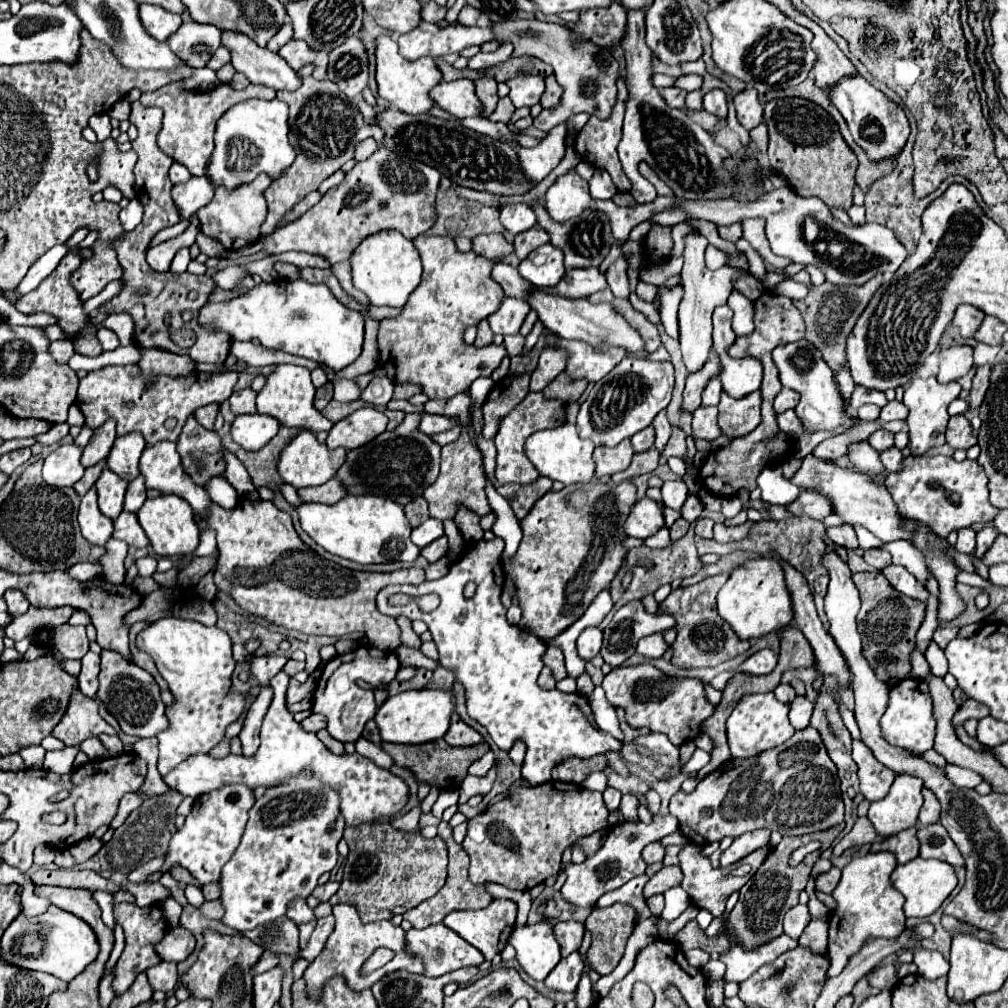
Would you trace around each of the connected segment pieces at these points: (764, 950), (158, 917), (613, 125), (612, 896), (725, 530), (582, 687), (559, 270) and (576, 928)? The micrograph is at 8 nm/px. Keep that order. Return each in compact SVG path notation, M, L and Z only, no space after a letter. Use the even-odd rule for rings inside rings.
M782 934L780 938L760 946L758 950L754 950L752 954L746 954L742 946L740 946L734 936L732 936L732 946L726 954L720 956L720 960L726 964L726 974L724 980L726 982L744 982L748 980L758 968L772 964L778 956L782 956L788 950L794 950L798 946L796 940L788 938L786 934Z
M120 902L120 904L114 904L114 918L122 926L124 938L126 938L124 952L116 962L116 974L114 974L114 980L112 980L112 990L114 990L116 996L120 996L122 992L126 992L132 986L134 978L140 972L144 972L150 966L156 966L156 962L160 962L154 946L156 946L158 940L162 940L166 936L166 930L170 930L170 926L168 926L166 916L164 916L164 912L158 904L150 904L150 906L140 908L140 906L130 904L130 902Z
M618 78L616 86L618 86L618 98L616 98L616 104L614 104L614 110L612 110L610 118L598 120L598 118L590 116L590 120L584 124L584 128L576 134L574 148L582 156L584 162L592 164L594 168L606 170L612 176L612 180L614 180L614 184L620 192L628 192L630 190L630 180L626 178L626 174L622 170L622 164L618 162L618 152L616 152L616 146L620 142L620 136L622 136L622 120L624 120L624 110L626 110L626 102L628 102L628 86L626 86L624 78Z
M646 874L638 876L638 878L632 878L630 882L626 882L624 886L604 894L598 899L596 904L597 907L604 908L604 906L612 906L614 902L620 902L620 904L630 904L634 906L636 910L636 920L642 922L646 920L648 916L652 916L648 912L648 906L646 906L646 898L642 898L642 888L649 880L649 877Z
M746 520L740 526L726 526L726 524L716 524L714 526L714 540L718 542L732 542L732 540L742 540L750 528L754 526L752 520Z
M584 672L576 682L578 682L578 694L582 694L582 696L590 698L590 696L592 696L592 690L594 690L594 684L592 684L590 676Z
M548 242L536 248L532 254L528 254L520 262L518 272L534 286L540 286L540 288L556 286L564 276L564 254L562 250L558 250Z
M574 920L558 922L558 924L554 924L554 936L560 944L562 956L568 956L580 948L582 936L584 936L584 924L574 922Z

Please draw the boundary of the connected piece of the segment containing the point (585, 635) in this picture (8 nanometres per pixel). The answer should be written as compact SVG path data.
M586 628L578 638L578 656L582 660L592 660L602 648L602 630Z

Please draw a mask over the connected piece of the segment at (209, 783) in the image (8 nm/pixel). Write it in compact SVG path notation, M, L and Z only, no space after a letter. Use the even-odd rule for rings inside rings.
M284 672L272 678L274 698L260 728L260 748L252 758L246 758L244 754L230 754L216 760L208 754L194 754L170 774L166 774L164 782L180 790L184 796L198 798L210 790L222 788L224 784L244 784L250 790L256 790L258 786L278 786L278 782L286 782L286 778L296 778L298 774L312 772L318 782L330 786L340 796L340 812L346 820L346 826L360 826L364 822L376 822L382 816L396 816L408 804L408 784L390 770L374 766L372 760L360 756L358 752L340 756L330 754L330 750L326 750L326 746L316 738L316 734L302 730L302 726L292 718L292 712L286 704L288 682L290 676Z

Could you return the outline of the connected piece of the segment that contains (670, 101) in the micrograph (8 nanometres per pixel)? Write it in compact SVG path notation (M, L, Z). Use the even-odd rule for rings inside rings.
M672 86L672 88L664 88L662 96L670 108L684 108L686 106L686 90Z

